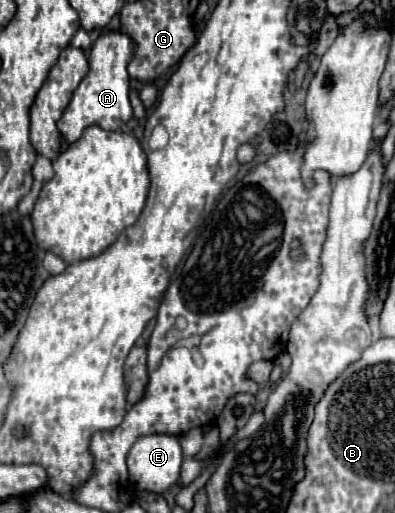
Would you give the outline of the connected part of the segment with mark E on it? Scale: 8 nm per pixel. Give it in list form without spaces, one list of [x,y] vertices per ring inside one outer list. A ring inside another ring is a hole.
[[[147,434],[147,436],[141,436],[133,444],[133,448],[131,448],[129,456],[127,456],[129,478],[131,478],[131,482],[139,490],[161,494],[161,492],[169,490],[179,480],[181,462],[183,462],[183,452],[181,452],[177,436],[169,436],[169,434]]]

